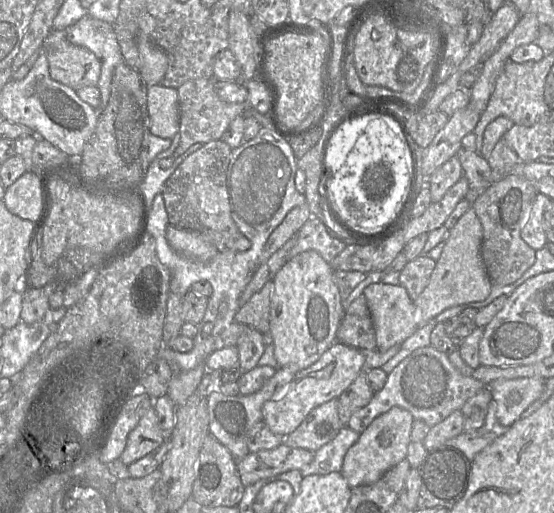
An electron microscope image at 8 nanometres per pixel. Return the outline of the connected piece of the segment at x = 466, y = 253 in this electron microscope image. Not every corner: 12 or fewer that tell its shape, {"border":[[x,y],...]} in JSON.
{"border":[[471,206],[414,301],[417,327],[483,301],[492,282]]}

